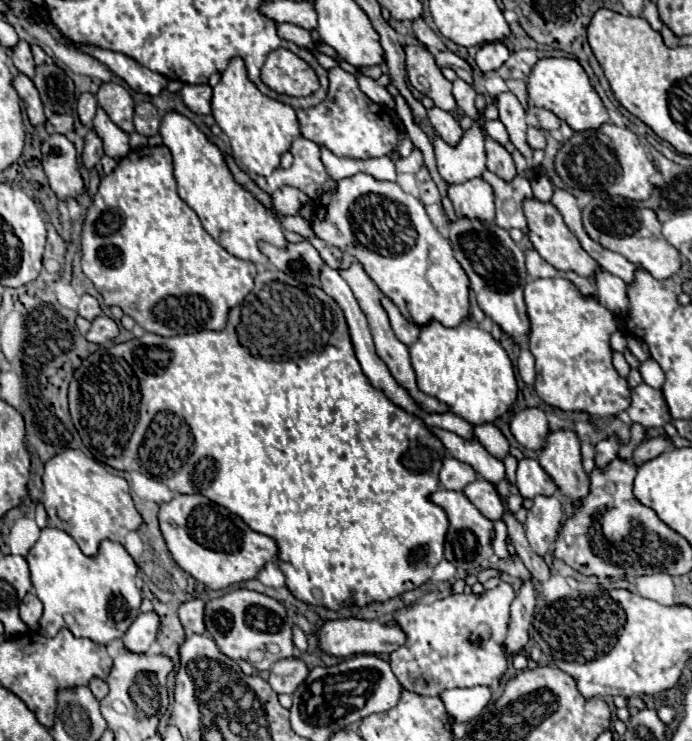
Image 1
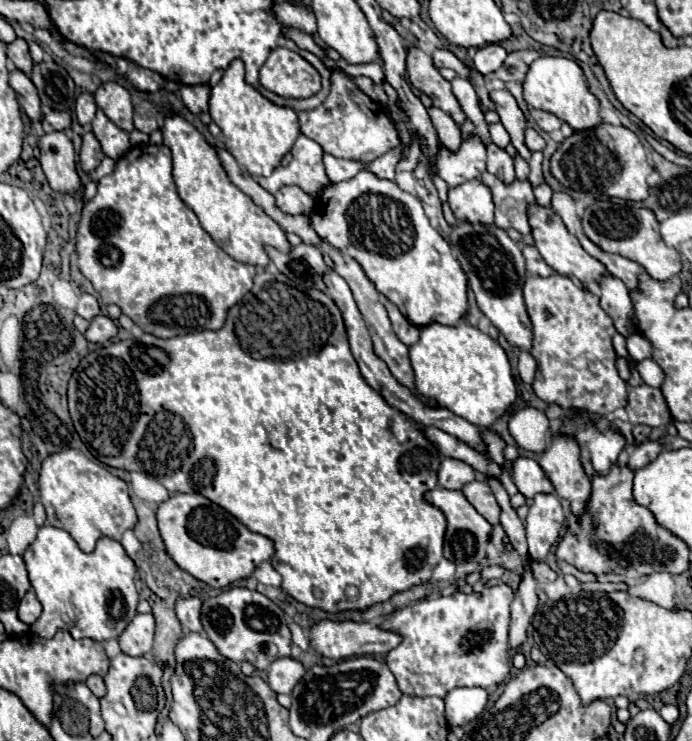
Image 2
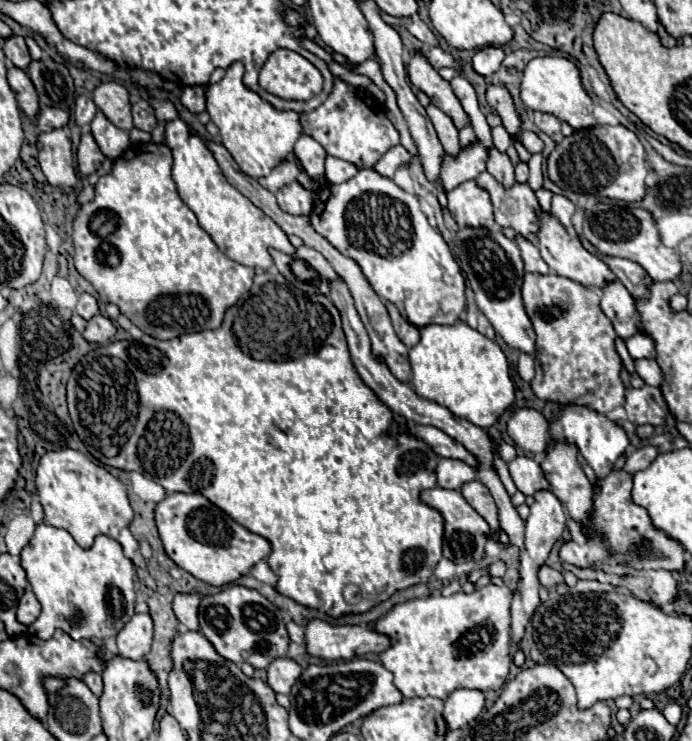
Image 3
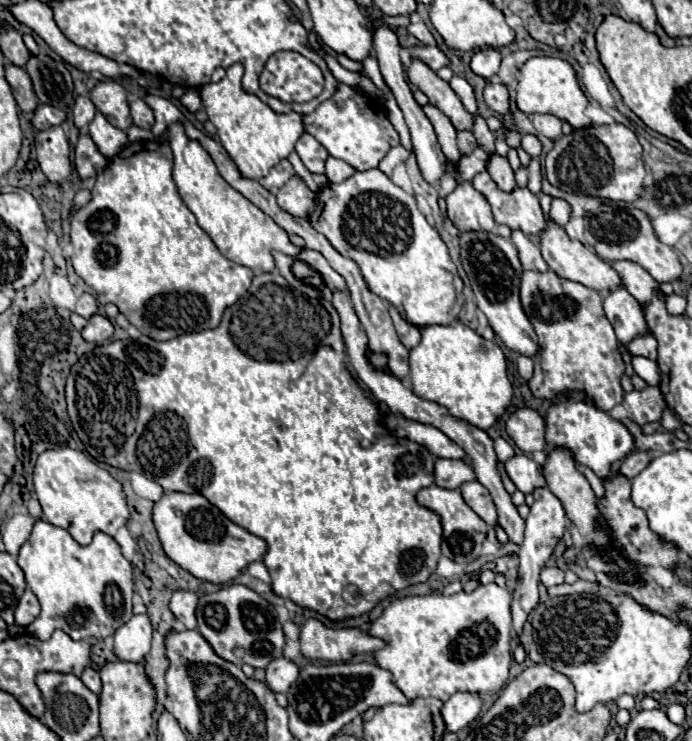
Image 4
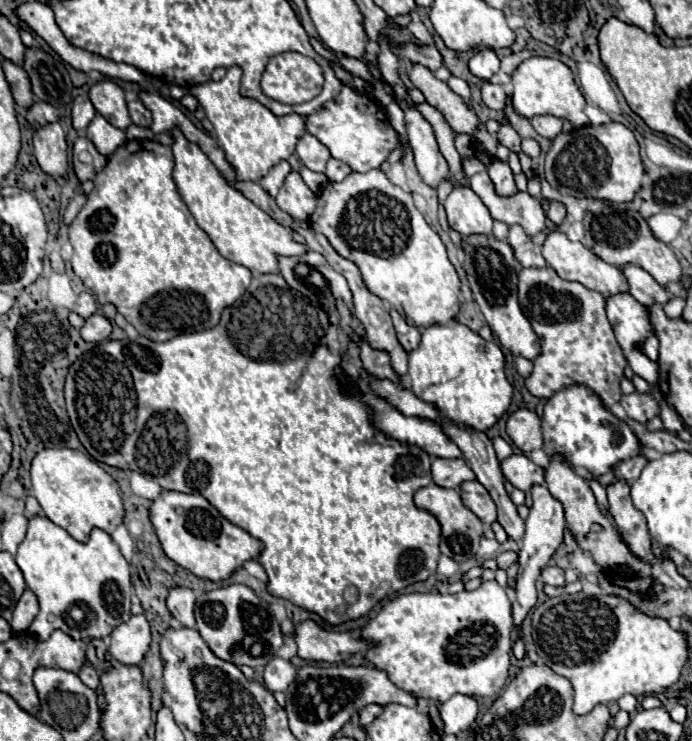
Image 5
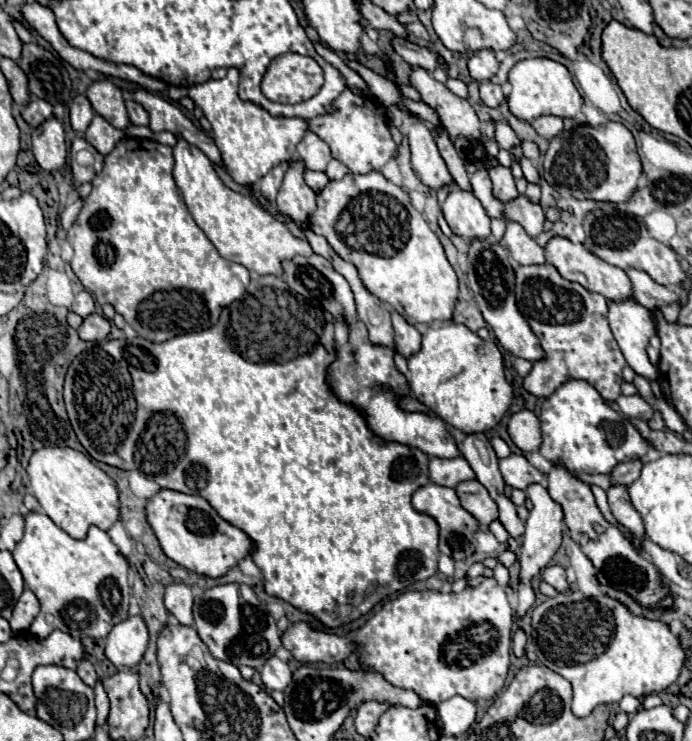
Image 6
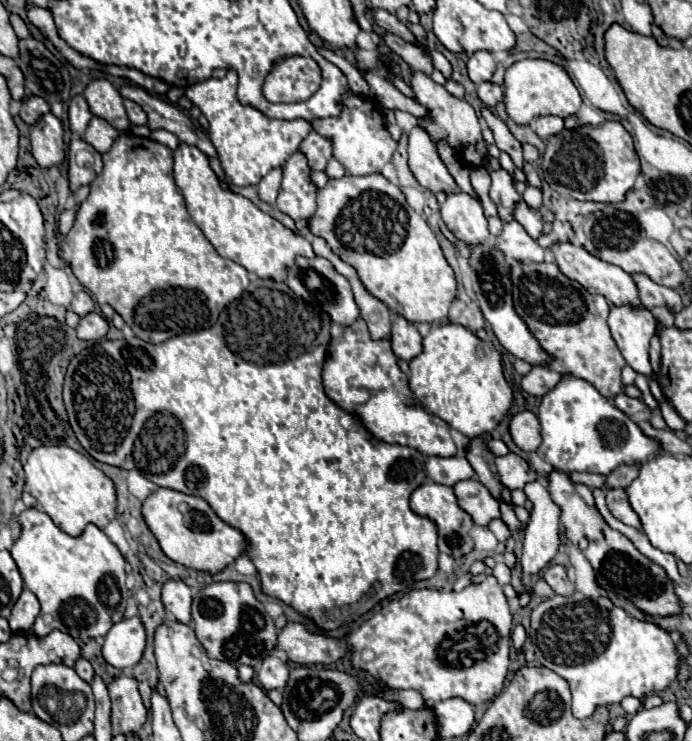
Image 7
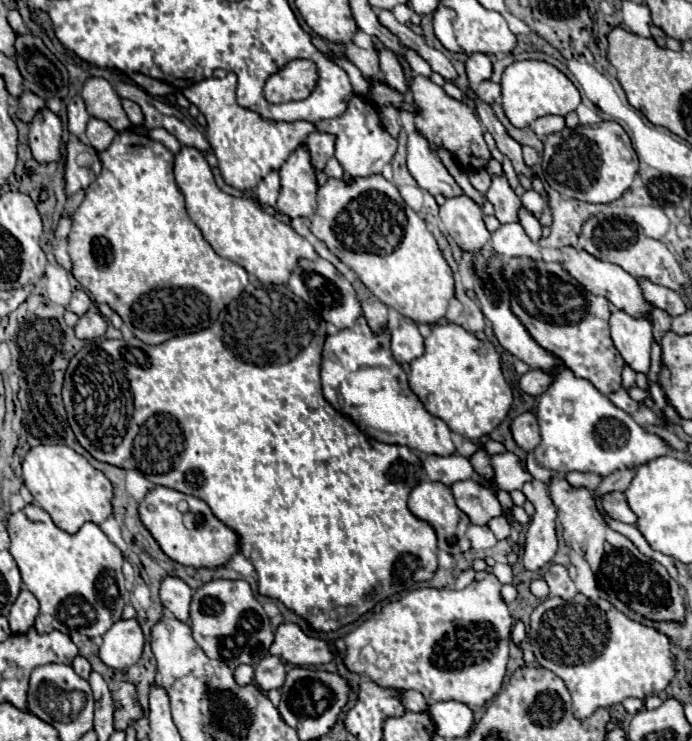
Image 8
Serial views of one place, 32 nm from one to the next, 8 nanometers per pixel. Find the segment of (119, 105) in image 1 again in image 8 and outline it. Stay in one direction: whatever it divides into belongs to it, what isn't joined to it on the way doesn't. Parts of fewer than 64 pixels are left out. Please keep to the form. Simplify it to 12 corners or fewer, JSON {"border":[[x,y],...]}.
{"border":[[104,78],[80,90],[90,116],[116,132],[132,124],[120,96]]}

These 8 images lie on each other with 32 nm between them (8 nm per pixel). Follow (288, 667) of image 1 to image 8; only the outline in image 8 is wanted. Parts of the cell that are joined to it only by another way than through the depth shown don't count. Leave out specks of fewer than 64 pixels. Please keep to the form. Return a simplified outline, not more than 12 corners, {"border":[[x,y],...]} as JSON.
{"border":[[276,656],[262,658],[254,682],[264,692],[282,688],[286,664]]}

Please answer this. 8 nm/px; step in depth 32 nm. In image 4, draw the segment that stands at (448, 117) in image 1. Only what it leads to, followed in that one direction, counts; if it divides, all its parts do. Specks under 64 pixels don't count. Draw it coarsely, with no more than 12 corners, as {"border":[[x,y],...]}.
{"border":[[432,104],[422,106],[450,164],[460,160],[456,130]]}

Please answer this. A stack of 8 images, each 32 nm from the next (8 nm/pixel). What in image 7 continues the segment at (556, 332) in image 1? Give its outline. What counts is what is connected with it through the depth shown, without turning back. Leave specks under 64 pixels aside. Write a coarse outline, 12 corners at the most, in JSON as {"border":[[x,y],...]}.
{"border":[[556,264],[510,266],[514,310],[552,364],[522,390],[544,396],[564,372],[602,396],[626,366],[608,300]]}

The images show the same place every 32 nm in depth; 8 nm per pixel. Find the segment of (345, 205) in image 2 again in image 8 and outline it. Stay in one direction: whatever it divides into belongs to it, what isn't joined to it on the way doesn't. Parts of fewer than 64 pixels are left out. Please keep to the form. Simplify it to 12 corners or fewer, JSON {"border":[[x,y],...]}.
{"border":[[384,176],[318,190],[310,232],[386,306],[444,318],[452,270]]}

